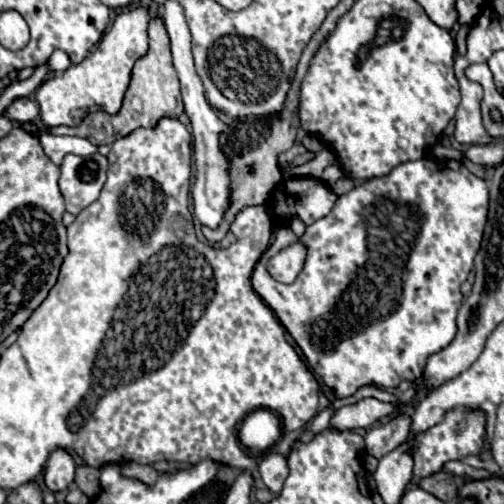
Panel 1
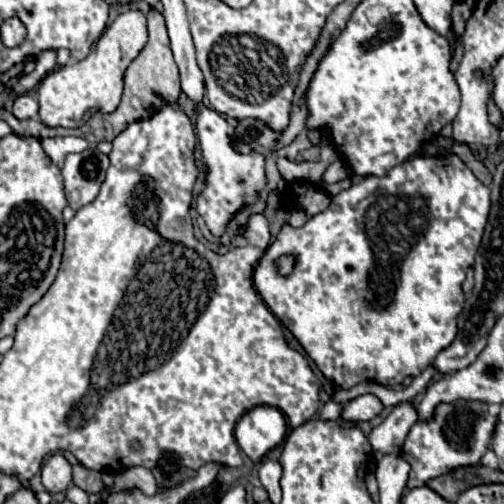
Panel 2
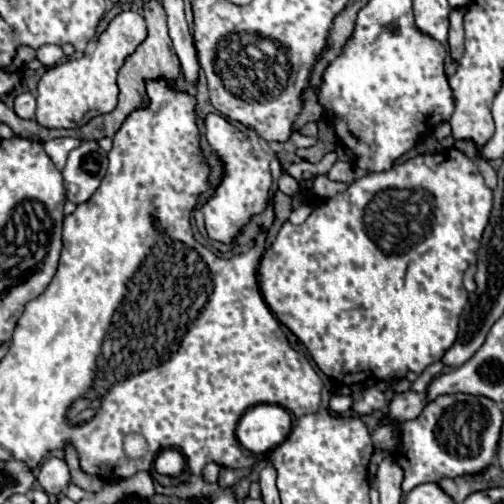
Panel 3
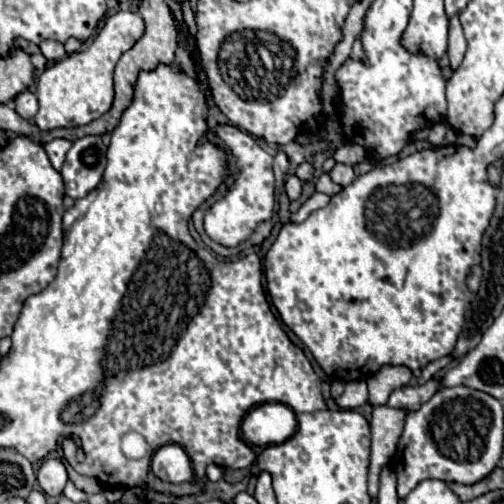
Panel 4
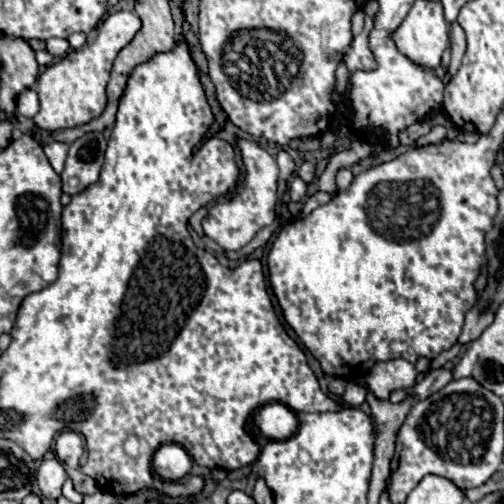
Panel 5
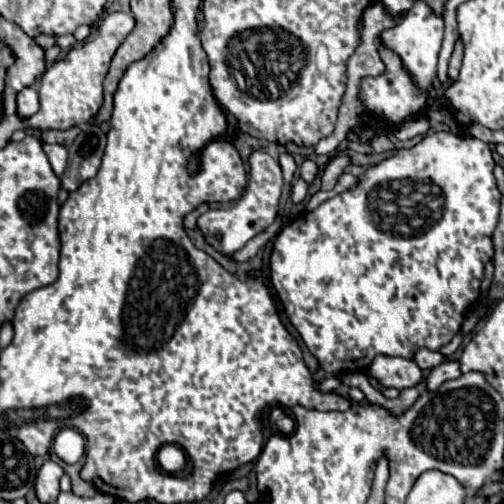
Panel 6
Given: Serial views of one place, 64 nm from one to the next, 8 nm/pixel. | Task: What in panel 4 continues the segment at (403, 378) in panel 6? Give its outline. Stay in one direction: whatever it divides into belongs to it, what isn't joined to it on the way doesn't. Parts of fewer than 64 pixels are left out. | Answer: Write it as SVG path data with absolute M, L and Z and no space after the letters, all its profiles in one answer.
M382 366L378 372L374 372L366 384L368 384L368 392L370 392L370 398L368 402L370 404L386 404L388 402L388 396L408 384L412 380L412 370L406 368L406 366Z

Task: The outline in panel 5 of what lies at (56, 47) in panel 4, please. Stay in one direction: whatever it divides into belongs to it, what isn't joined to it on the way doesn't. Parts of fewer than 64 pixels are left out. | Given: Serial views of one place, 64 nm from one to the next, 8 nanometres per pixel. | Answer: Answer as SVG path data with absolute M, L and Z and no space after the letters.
M52 38L52 40L46 42L46 48L48 48L50 54L54 54L56 58L60 58L60 56L64 56L64 54L68 52L70 44L68 44L68 40L64 40L64 38Z

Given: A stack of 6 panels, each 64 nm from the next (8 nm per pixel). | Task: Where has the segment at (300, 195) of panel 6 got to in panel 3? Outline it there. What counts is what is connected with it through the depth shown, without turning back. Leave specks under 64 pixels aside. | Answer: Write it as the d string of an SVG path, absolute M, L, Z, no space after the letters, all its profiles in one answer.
M284 172L282 178L280 178L280 182L278 182L278 190L284 192L284 194L288 194L288 196L294 196L294 192L298 190L298 182L292 180L292 178Z

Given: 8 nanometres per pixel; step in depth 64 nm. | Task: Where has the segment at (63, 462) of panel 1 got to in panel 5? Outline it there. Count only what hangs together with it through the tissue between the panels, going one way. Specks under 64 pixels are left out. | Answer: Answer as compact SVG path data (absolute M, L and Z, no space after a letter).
M44 460L38 468L38 486L40 486L40 494L44 498L56 500L62 494L62 484L66 480L66 472L64 466L56 460Z

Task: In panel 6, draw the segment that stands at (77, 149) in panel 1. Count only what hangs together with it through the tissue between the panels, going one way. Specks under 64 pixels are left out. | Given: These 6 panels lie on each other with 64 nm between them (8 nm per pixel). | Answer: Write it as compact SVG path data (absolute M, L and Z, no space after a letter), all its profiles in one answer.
M44 144L44 152L50 160L52 170L56 172L56 176L62 176L64 168L66 168L66 158L68 158L68 150L60 144Z

